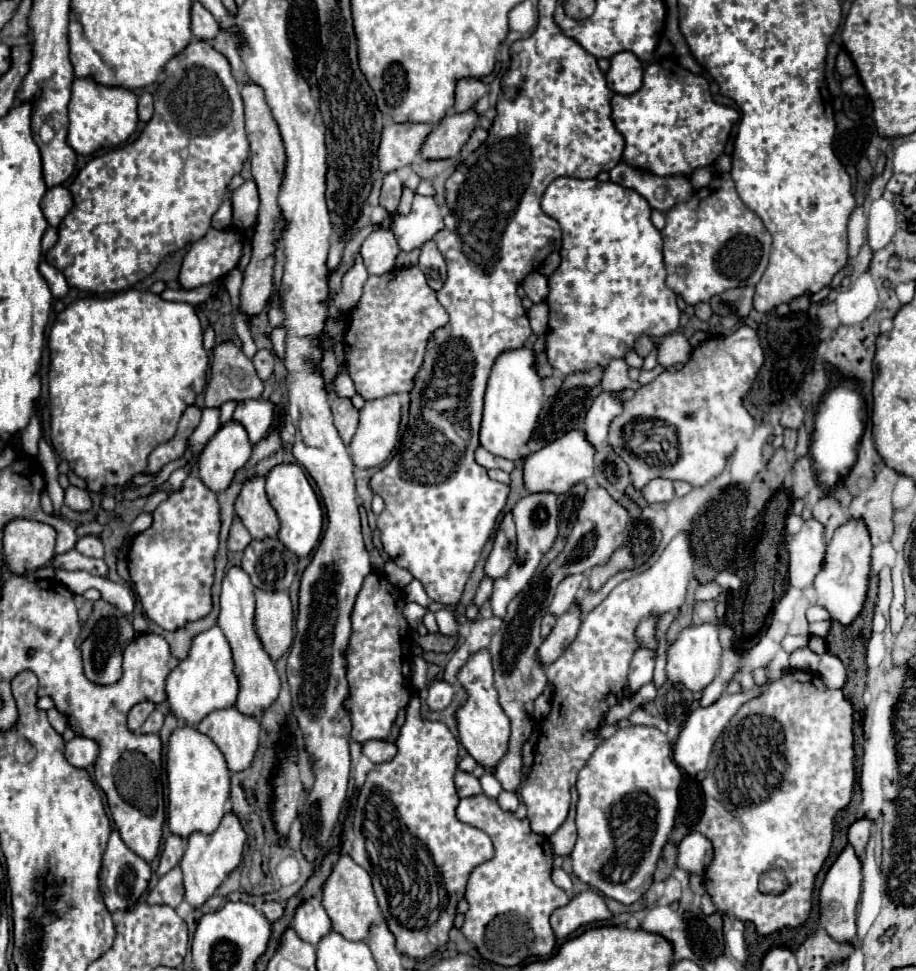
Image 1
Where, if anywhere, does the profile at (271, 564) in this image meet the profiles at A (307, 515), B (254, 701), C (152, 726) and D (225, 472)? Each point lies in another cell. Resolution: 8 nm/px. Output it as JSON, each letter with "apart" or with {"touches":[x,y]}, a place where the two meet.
{"A":{"touches":[287,547]},"B":{"touches":[248,576]},"C":"apart","D":"apart"}

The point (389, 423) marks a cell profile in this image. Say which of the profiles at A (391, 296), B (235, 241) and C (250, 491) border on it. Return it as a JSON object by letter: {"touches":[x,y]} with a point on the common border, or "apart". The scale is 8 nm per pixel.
{"A":{"touches":[384,396]},"B":"apart","C":"apart"}

